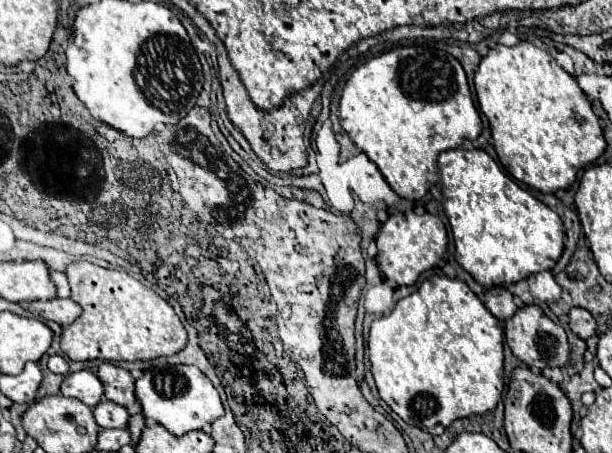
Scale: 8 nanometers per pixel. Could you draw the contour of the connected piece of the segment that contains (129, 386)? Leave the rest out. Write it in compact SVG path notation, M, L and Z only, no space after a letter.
M101 363L97 369L97 377L105 385L105 397L109 401L115 401L117 405L131 407L137 403L135 397L135 379L129 371L113 365L113 363Z

